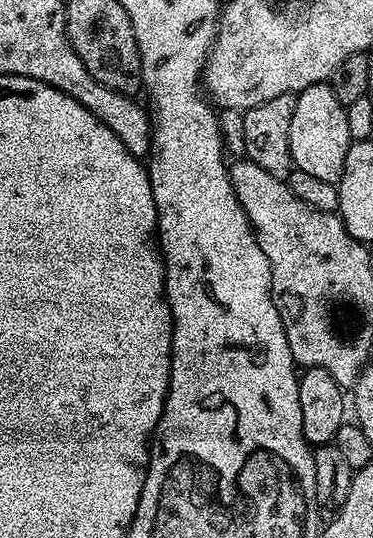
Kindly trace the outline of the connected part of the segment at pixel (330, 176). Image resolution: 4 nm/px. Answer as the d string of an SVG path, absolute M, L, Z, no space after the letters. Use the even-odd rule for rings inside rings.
M317 82L298 91L296 112L292 112L292 128L288 135L292 160L297 169L309 172L320 180L338 183L344 172L344 160L348 160L351 141L346 107L336 100L336 92L332 92L330 85Z

